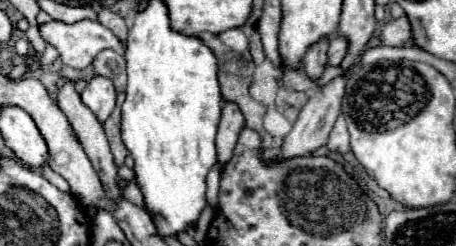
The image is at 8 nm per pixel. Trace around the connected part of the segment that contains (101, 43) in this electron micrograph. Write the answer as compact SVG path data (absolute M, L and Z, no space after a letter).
M82 20L76 24L46 22L40 24L42 38L56 46L64 64L72 68L86 68L98 56L98 52L110 48L118 54L126 52L126 44L116 38L106 26L94 20Z

